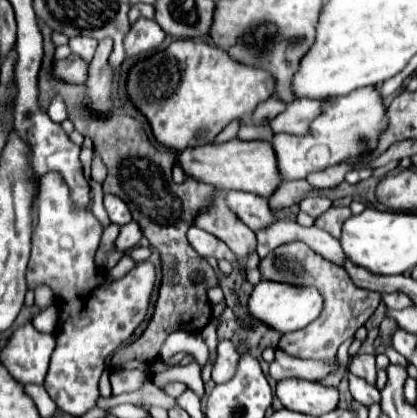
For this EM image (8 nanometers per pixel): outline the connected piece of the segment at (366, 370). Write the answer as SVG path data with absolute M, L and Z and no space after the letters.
M353 355L349 359L349 371L375 385L375 375L377 375L375 356Z

